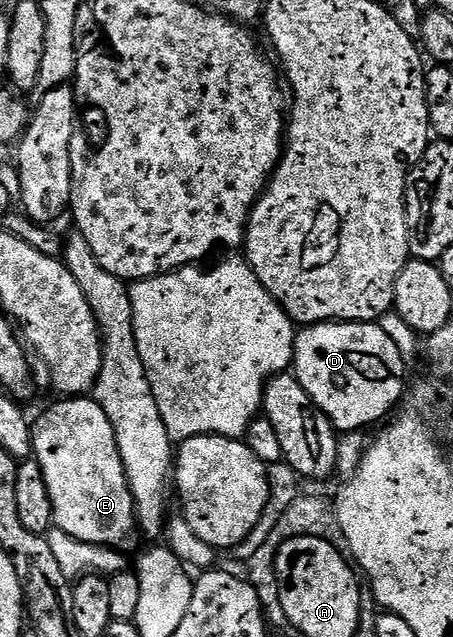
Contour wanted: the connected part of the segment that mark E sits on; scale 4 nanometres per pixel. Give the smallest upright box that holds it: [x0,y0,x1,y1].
[33,398,137,546]

